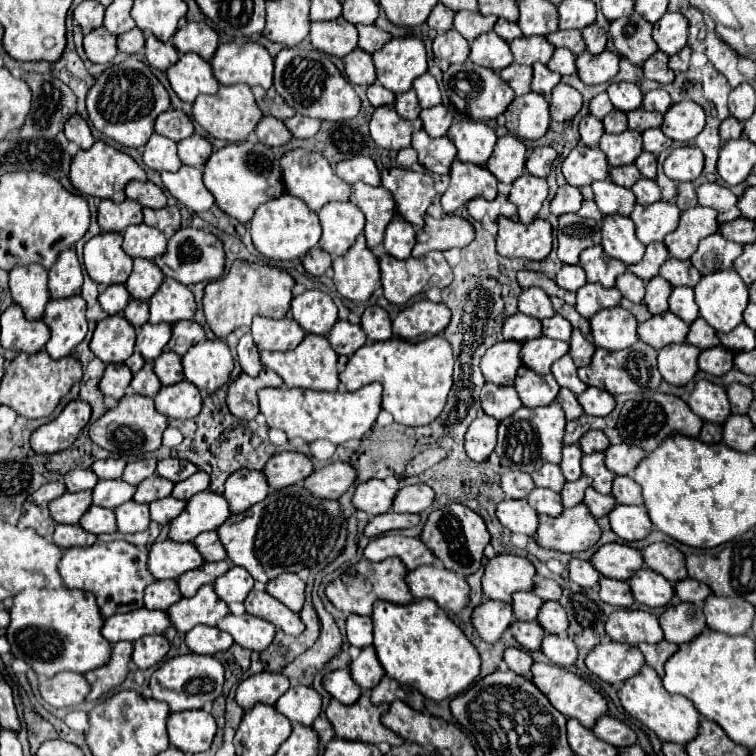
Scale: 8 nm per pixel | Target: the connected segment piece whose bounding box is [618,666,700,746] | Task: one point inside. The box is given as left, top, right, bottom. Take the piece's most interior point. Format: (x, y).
(674, 719)

